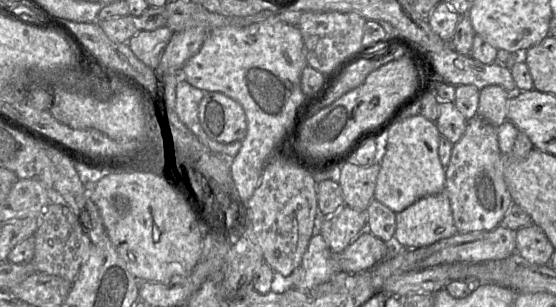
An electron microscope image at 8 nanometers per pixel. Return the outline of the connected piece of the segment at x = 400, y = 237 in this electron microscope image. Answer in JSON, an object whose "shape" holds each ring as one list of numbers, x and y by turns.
{"shape":[[445,190,423,197,396,213,394,238,403,248,417,249,458,233]]}

